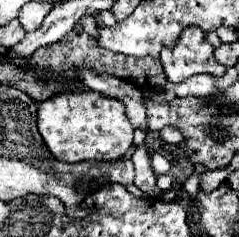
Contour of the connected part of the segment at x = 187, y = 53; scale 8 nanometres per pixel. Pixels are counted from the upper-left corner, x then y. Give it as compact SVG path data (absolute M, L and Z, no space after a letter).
M187 27L177 45L161 53L165 77L171 83L181 83L195 73L207 73L207 65L213 61L213 47L207 43L205 33L195 27Z

